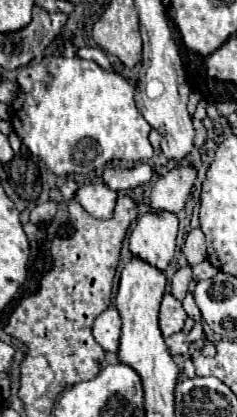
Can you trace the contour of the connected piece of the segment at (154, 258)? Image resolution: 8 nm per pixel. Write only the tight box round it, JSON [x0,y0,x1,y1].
[130,211,178,271]

